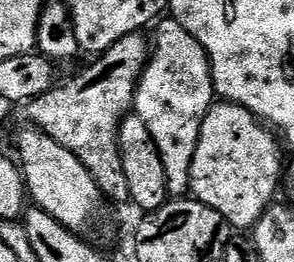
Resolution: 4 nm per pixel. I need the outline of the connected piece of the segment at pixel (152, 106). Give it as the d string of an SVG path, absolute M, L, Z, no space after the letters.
M166 17L157 27L158 32L155 33L154 39L152 35L152 50L149 52L148 62L143 66L138 89L134 93L133 110L140 117L140 121L148 125L148 133L152 133L152 141L160 153L167 192L171 196L182 197L190 191L190 170L202 122L216 99L214 78L210 76L210 59L205 49L200 45L200 41L196 41L196 37L192 37L192 33L188 33L188 29L184 29L184 25L180 25L172 17Z

